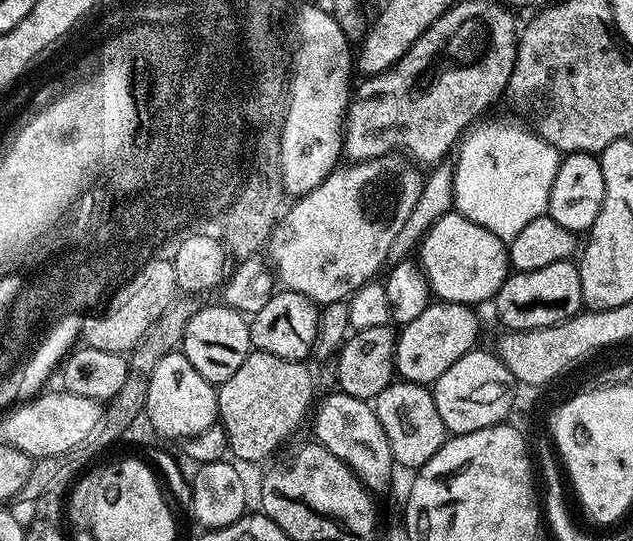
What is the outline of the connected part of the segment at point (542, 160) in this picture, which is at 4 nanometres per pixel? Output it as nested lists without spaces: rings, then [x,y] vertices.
[[[503,119],[482,123],[472,126],[458,144],[457,154],[453,159],[455,169],[453,207],[469,221],[489,229],[489,233],[510,241],[514,235],[521,233],[521,229],[525,229],[525,225],[529,225],[529,221],[537,221],[537,217],[548,214],[547,206],[557,177],[561,153],[556,147],[545,142],[534,130],[526,131],[519,123],[506,123]]]

